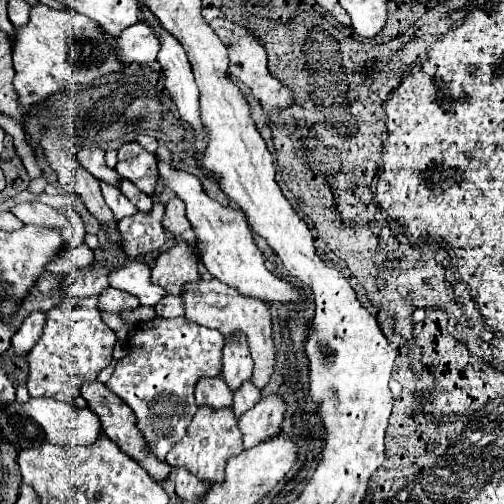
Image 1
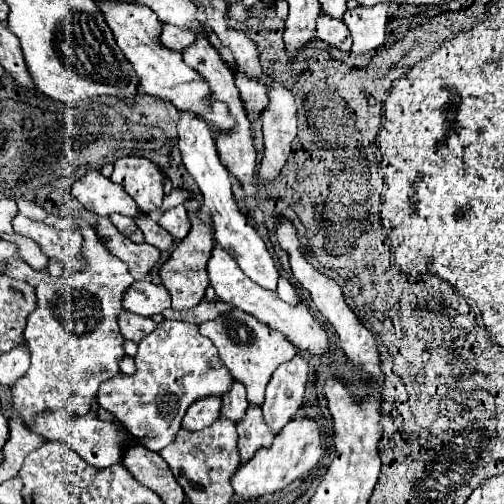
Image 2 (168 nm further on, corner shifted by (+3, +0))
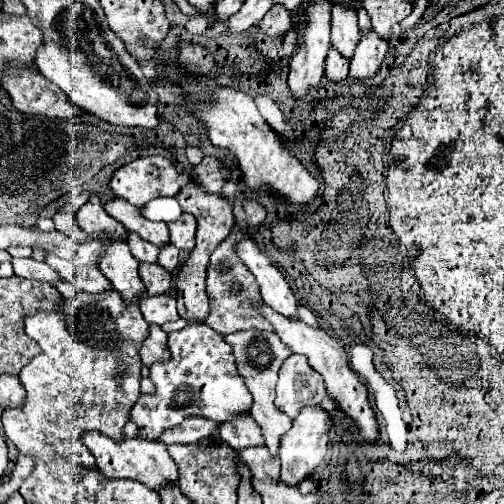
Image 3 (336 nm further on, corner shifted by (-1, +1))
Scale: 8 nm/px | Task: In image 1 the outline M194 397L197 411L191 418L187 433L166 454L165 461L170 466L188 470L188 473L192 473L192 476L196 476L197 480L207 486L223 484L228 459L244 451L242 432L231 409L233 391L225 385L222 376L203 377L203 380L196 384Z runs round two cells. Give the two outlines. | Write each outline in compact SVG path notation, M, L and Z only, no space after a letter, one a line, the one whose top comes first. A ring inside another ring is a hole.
M222 376L203 377L203 380L196 384L194 397L197 408L219 411L233 405L233 391L225 385Z
M197 408L190 426L182 440L176 443L166 454L165 461L170 466L188 470L197 480L211 486L225 481L225 465L228 459L244 451L243 436L237 417L231 408L213 411L209 408Z

